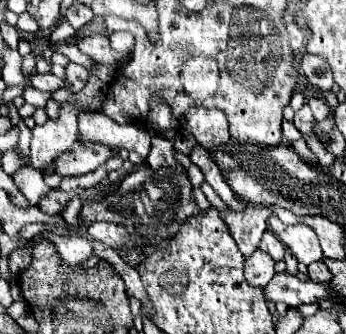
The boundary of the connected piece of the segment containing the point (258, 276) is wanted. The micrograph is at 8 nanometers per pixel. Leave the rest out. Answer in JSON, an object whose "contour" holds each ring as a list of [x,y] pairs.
{"contour":[[[255,250],[249,258],[245,258],[245,280],[251,286],[259,286],[263,288],[263,284],[267,284],[267,280],[271,280],[271,276],[275,274],[275,262],[269,254],[265,254],[263,250]]]}

